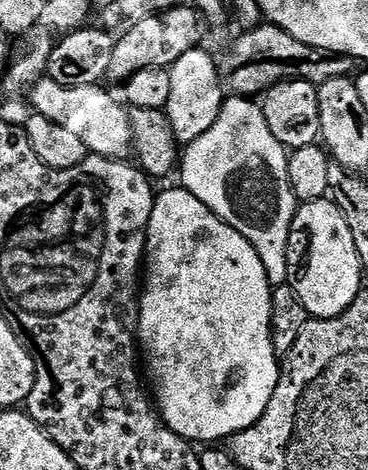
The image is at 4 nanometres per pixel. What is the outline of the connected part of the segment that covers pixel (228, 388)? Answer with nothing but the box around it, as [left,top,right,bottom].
[138,185,281,445]

